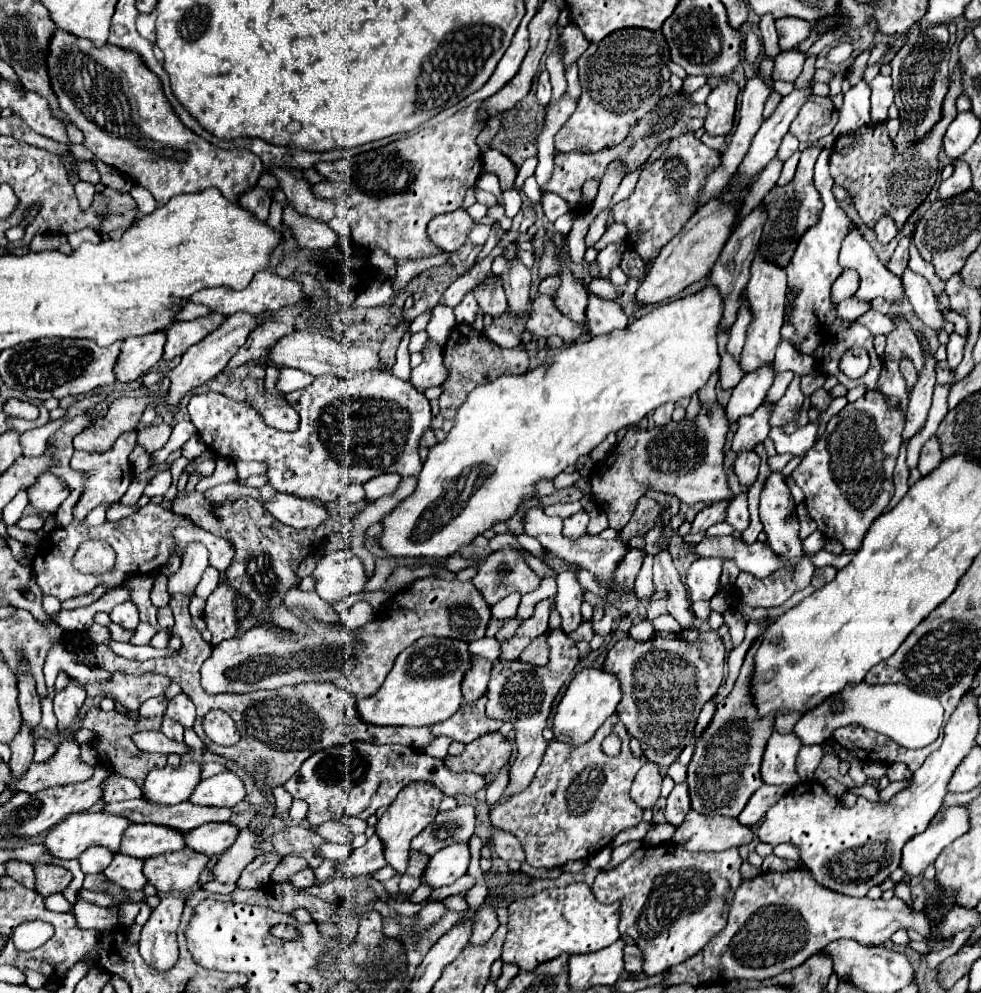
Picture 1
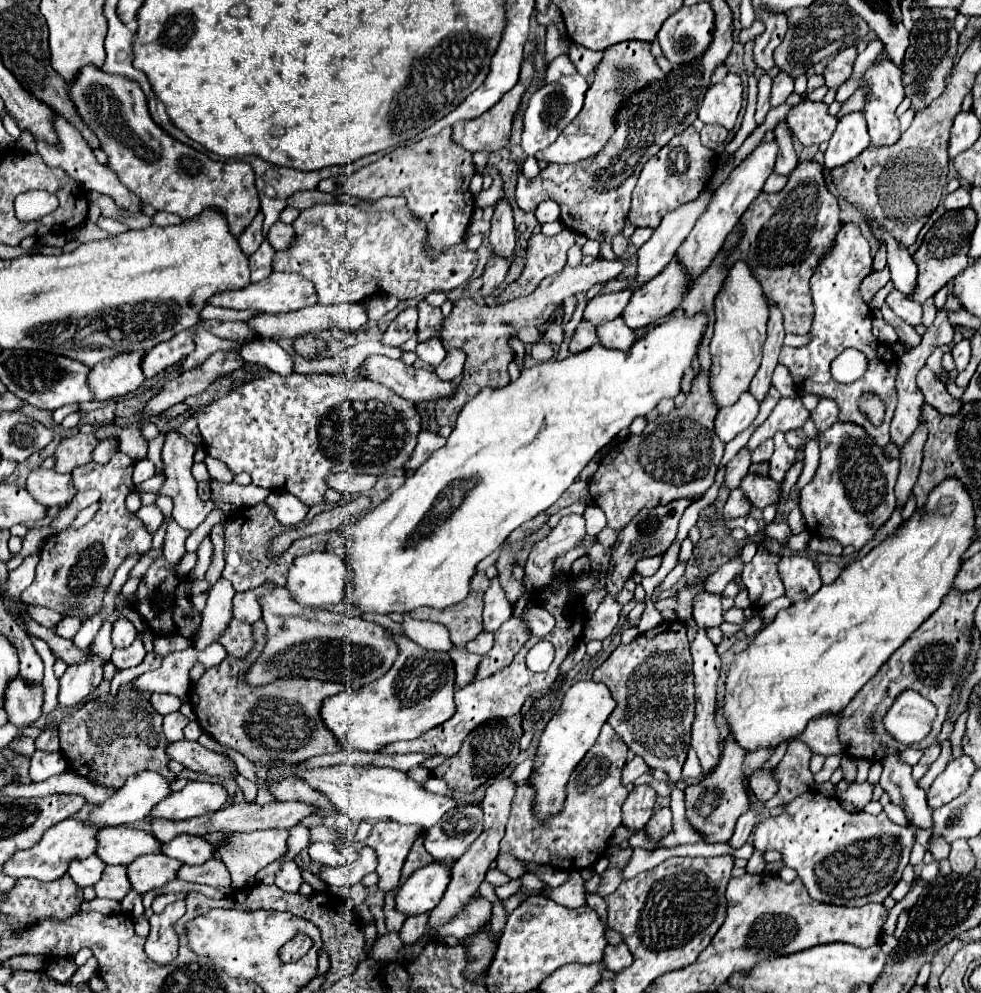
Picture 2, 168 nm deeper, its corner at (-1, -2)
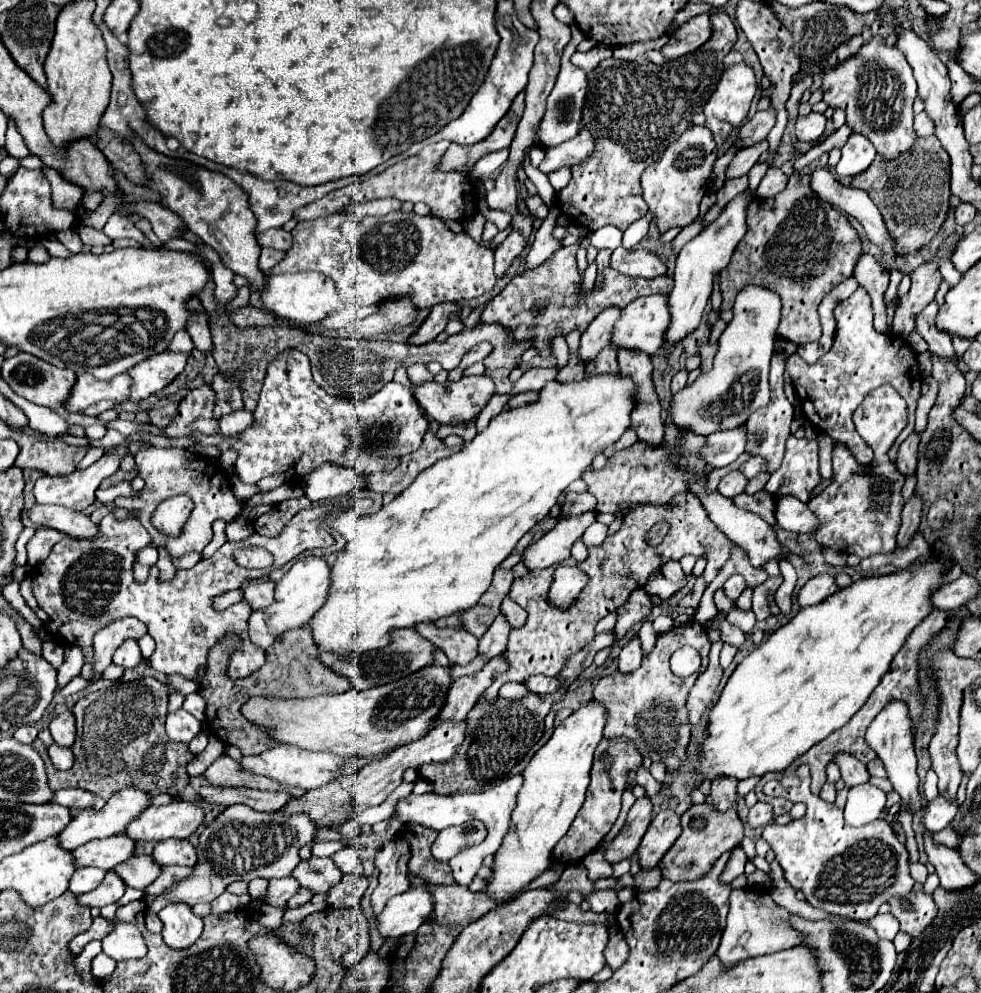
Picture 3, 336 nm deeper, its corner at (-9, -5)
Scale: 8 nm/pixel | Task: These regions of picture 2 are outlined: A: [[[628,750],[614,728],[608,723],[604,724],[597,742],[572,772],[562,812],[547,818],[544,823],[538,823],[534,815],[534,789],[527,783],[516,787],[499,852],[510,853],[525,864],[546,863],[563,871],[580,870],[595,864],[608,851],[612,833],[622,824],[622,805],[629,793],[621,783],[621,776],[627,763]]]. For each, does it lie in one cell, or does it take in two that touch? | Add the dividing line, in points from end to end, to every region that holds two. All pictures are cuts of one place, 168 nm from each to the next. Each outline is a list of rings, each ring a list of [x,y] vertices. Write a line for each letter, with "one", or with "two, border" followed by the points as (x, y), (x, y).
A: one

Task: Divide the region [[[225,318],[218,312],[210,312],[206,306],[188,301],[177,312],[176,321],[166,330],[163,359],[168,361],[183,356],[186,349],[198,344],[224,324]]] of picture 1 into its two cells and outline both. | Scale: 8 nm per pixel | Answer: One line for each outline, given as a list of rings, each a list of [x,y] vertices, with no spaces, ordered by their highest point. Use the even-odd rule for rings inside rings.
[[[188,301],[188,303],[185,303],[184,307],[177,312],[176,321],[191,321],[209,313],[210,310],[208,310],[206,306],[194,304],[194,302]]]
[[[210,312],[191,321],[174,321],[166,330],[163,359],[168,361],[183,356],[186,349],[198,344],[198,341],[224,324],[225,318],[218,312]]]

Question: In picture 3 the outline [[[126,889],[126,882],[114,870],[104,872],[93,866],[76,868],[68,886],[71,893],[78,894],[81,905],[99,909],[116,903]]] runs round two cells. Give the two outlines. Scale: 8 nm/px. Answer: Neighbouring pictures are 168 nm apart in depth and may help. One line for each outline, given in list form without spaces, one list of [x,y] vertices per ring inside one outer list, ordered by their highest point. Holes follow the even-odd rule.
[[[86,866],[76,868],[76,871],[72,874],[72,878],[70,878],[68,890],[71,893],[80,895],[89,893],[100,885],[105,876],[106,872],[99,867]]]
[[[114,870],[107,871],[106,876],[96,889],[83,895],[78,894],[78,902],[87,907],[102,909],[105,905],[116,903],[121,899],[126,889],[126,882]]]

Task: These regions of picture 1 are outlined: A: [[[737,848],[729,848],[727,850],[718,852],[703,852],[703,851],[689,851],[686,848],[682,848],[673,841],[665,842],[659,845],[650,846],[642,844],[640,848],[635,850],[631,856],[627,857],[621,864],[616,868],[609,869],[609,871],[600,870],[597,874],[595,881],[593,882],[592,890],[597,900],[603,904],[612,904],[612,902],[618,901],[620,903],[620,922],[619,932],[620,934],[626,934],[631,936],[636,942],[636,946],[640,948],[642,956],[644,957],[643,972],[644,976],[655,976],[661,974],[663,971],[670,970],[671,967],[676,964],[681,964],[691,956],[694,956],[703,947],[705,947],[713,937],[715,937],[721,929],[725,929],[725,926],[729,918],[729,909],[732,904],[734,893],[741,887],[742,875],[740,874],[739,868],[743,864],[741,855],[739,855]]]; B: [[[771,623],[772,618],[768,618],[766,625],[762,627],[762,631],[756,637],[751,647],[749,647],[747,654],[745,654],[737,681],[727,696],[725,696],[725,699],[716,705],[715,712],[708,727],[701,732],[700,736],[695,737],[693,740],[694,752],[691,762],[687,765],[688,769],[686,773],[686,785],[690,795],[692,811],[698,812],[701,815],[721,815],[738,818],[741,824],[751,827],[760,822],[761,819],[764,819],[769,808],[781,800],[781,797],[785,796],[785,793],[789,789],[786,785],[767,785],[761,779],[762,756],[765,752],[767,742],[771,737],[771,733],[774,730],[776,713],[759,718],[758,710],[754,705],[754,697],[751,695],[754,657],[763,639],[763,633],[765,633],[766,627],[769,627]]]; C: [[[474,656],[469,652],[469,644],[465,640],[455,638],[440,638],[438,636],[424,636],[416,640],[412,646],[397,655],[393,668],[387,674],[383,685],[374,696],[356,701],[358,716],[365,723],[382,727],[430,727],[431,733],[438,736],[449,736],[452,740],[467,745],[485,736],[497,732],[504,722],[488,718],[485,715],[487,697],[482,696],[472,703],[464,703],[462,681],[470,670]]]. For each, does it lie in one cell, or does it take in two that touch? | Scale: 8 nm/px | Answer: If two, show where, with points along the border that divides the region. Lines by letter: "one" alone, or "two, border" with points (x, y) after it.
A: one
B: two, border (764, 783), (746, 801), (738, 817)
C: two, border (463, 703), (450, 716), (429, 726)

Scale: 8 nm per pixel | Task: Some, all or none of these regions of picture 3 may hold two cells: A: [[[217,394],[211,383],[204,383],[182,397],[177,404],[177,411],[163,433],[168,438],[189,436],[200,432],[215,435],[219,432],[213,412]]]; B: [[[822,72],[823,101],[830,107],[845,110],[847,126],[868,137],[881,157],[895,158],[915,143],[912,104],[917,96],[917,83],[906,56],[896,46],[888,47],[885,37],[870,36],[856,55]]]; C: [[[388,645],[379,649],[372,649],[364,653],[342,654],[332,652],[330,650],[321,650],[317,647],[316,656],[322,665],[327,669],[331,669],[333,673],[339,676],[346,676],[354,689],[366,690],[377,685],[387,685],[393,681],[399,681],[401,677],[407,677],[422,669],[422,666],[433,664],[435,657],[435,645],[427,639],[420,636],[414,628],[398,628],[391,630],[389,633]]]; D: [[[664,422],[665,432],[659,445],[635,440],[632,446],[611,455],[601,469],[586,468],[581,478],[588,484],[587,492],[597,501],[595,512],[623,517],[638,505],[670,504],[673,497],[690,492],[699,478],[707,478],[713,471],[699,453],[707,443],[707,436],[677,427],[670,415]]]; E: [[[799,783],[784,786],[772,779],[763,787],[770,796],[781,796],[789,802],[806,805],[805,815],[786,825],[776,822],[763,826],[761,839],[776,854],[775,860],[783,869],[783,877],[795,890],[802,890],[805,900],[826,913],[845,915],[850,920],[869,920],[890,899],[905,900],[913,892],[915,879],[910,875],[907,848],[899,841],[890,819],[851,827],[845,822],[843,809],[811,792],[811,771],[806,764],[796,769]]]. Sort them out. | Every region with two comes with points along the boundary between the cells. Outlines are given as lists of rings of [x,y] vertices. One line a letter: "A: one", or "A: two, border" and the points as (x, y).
A: one
B: one
C: one
D: one
E: one

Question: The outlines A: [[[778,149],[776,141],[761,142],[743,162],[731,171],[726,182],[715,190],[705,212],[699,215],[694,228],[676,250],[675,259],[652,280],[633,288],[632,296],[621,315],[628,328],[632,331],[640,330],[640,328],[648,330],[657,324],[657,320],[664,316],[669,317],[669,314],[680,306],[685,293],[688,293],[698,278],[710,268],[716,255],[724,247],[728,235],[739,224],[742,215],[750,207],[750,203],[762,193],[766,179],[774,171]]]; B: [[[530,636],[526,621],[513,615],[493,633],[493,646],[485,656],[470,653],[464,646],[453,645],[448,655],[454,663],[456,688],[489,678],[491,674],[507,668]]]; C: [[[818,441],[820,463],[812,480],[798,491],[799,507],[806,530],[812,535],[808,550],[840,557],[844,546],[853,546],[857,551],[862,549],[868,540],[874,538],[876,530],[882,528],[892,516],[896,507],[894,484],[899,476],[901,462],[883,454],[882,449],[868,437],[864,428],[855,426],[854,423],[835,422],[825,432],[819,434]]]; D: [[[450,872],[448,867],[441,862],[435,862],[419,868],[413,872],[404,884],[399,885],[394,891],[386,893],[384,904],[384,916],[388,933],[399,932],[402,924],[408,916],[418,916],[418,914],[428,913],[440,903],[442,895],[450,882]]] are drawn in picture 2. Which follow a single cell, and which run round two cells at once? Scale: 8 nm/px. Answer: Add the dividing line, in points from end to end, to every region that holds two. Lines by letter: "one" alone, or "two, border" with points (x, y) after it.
A: two, border (675, 258), (686, 272), (686, 292)
B: two, border (483, 656), (477, 664), (473, 677), (474, 680)
C: two, border (812, 536), (815, 534), (821, 537), (830, 537), (835, 539), (842, 547)
D: two, border (397, 889), (394, 897), (394, 906), (407, 916)

